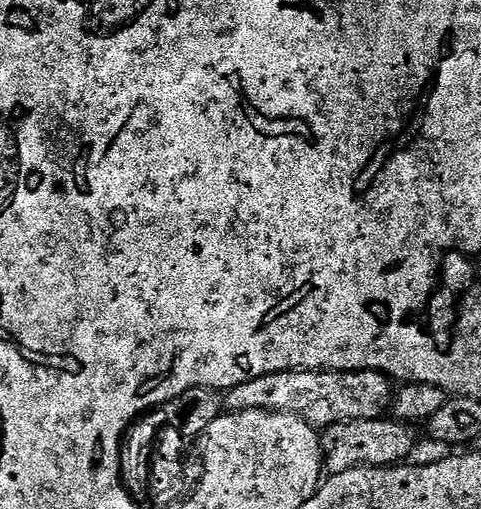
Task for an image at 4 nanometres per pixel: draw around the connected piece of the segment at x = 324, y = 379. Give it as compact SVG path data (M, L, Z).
M278 372L253 378L224 395L224 409L244 412L247 409L266 412L292 412L305 422L324 430L331 424L346 420L384 419L388 415L393 397L393 384L382 372Z

